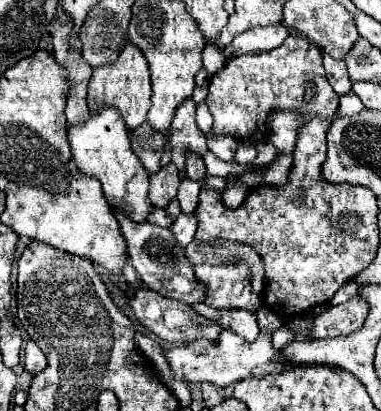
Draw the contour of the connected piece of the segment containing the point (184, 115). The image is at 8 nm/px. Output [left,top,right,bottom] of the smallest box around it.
[169,97,207,175]

